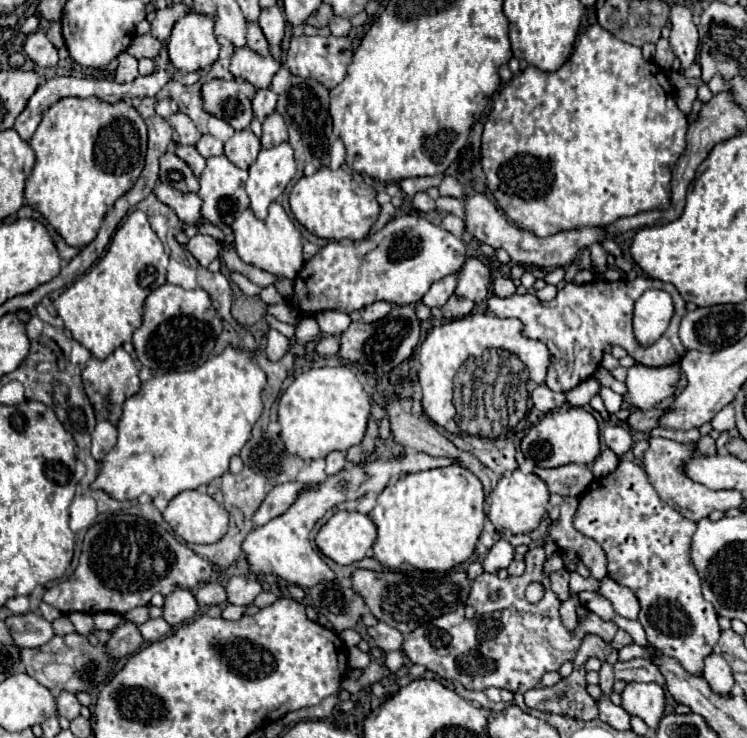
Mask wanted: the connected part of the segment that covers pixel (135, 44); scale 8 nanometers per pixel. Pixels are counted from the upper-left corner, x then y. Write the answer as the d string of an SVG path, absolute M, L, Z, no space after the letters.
M146 34L146 36L136 36L132 40L132 44L128 46L128 52L134 56L134 58L156 58L158 52L162 48L162 42L156 40L154 36Z

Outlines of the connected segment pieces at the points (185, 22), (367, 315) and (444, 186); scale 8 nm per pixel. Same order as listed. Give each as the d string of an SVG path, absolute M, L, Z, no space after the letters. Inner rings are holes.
M190 12L180 18L174 24L172 36L168 38L168 54L172 66L182 72L196 72L212 66L220 52L212 30L214 22L204 14Z
M374 302L370 306L366 306L362 310L362 320L364 322L376 322L380 318L384 318L390 312L390 304L388 302Z
M448 175L443 178L438 189L441 196L454 197L461 200L465 200L467 196L467 193L461 184Z

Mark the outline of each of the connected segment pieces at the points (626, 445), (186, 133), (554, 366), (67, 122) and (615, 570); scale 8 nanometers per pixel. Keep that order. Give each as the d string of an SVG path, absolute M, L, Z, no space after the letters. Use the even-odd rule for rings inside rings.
M606 426L603 431L603 438L606 440L606 444L616 452L616 456L622 456L632 448L630 432L624 430L622 426Z
M180 110L168 118L168 124L172 126L180 144L196 144L196 140L200 138L200 132L196 130L194 122Z
M636 276L634 280L618 280L618 282L590 282L590 284L566 284L562 290L558 290L556 298L550 302L540 302L534 294L512 294L508 298L490 296L488 308L498 318L518 318L524 328L522 334L528 338L536 338L544 342L550 350L550 368L546 376L546 386L554 392L568 392L576 388L582 380L592 376L602 360L606 346L622 346L638 364L644 366L668 366L680 362L686 348L682 346L678 338L678 326L680 316L686 312L686 302L678 294L678 290L672 284L648 278L648 276ZM648 288L660 288L672 294L674 298L674 316L672 316L672 328L664 332L664 336L652 344L650 348L642 348L632 332L632 310L636 298L646 292Z
M62 98L50 106L48 112L44 112L30 146L36 152L36 164L26 180L26 204L40 212L68 246L84 248L96 238L108 208L112 208L114 202L138 180L144 168L146 124L128 102L104 104L96 98Z
M622 460L612 474L594 480L582 494L574 526L604 548L608 556L610 578L636 592L642 606L638 622L646 630L648 642L664 656L674 658L692 676L702 676L704 660L712 654L720 638L720 626L716 610L702 598L700 576L688 560L688 544L696 532L696 522L686 520L672 506L660 500L642 466L630 460Z

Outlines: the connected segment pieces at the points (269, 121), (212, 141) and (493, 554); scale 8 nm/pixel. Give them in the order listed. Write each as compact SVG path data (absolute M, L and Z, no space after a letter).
M274 112L272 116L268 116L262 122L262 148L272 148L272 146L278 146L286 140L288 140L286 124L284 124L282 116L278 112Z
M204 134L198 144L196 144L198 152L204 156L204 158L210 158L210 156L222 156L224 154L224 146L220 140L216 140L214 136L210 134Z
M500 538L488 552L488 556L484 558L482 566L484 566L484 572L490 572L490 574L496 574L500 568L508 568L508 564L512 562L514 558L514 546L506 540L506 538Z

